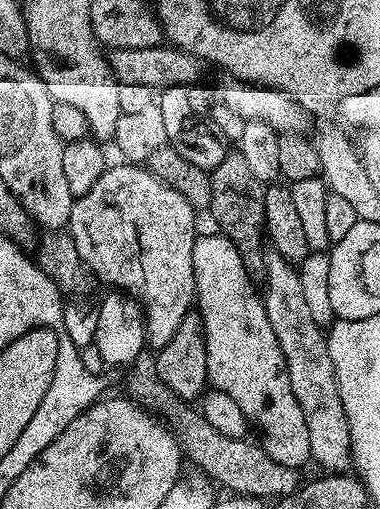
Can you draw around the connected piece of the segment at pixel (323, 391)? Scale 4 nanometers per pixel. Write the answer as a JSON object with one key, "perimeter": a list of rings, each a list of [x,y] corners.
{"perimeter":[[[271,253],[265,259],[267,292],[262,292],[263,308],[273,325],[273,334],[281,345],[285,365],[289,373],[289,385],[293,385],[293,397],[305,413],[305,426],[309,429],[311,459],[323,466],[327,473],[343,473],[352,466],[351,426],[347,424],[345,409],[337,389],[337,377],[333,361],[329,357],[324,328],[309,314],[309,308],[301,289],[301,277],[294,264],[285,257]]]}

